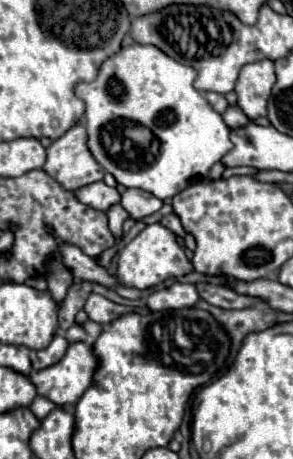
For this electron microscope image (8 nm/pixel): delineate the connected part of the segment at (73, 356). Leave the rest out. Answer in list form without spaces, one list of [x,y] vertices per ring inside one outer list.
[[[71,344],[67,354],[53,366],[31,374],[31,382],[37,394],[49,398],[57,406],[73,406],[87,386],[91,386],[91,374],[99,360],[91,354],[91,344]]]

